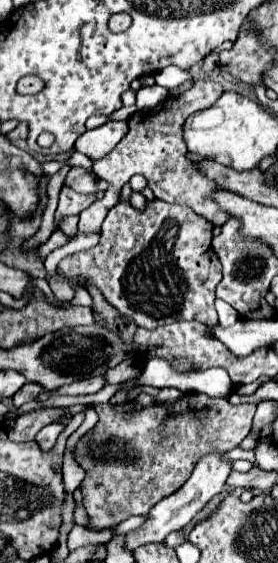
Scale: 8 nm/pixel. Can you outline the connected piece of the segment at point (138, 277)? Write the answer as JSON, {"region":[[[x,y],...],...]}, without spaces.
{"region":[[[159,199],[149,201],[145,211],[135,211],[129,203],[117,203],[105,217],[101,227],[101,239],[95,247],[65,257],[57,273],[61,279],[81,277],[99,289],[105,301],[119,311],[119,315],[135,321],[139,327],[155,329],[157,325],[167,325],[177,319],[201,321],[209,327],[217,327],[215,311],[215,287],[222,279],[222,266],[211,251],[211,231],[213,225],[193,213],[187,205],[171,205]]]}

